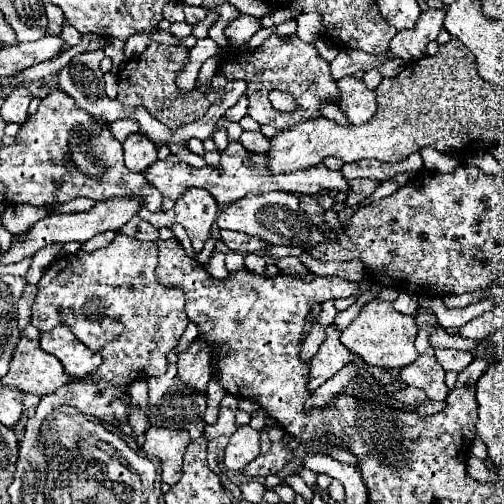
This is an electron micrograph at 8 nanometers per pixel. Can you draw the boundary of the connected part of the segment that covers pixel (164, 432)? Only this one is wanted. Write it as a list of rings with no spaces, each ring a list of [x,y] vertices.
[[[149,427],[145,433],[143,451],[147,457],[157,457],[161,461],[161,479],[173,485],[181,477],[181,463],[187,445],[189,433],[185,429]]]

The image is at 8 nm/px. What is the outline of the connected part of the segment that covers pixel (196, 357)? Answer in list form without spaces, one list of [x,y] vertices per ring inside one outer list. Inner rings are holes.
[[[195,345],[183,353],[179,353],[179,379],[185,385],[191,385],[199,393],[207,393],[207,383],[211,379],[211,353],[207,353],[207,345]]]

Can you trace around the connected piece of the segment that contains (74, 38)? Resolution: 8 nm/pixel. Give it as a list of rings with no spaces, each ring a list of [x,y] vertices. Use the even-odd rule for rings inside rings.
[[[63,21],[63,27],[61,27],[61,37],[63,37],[63,41],[67,41],[67,49],[69,47],[73,47],[73,45],[77,45],[79,43],[79,39],[81,39],[81,33],[79,31],[75,31],[67,21]]]

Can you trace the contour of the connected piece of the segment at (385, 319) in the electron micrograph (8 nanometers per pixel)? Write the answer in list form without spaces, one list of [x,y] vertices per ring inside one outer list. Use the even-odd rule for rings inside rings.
[[[379,295],[361,309],[361,313],[347,329],[343,329],[341,343],[369,365],[377,365],[385,369],[401,369],[411,365],[417,357],[417,351],[413,347],[415,337],[417,337],[415,319],[411,315],[403,315],[395,311],[393,301]]]

